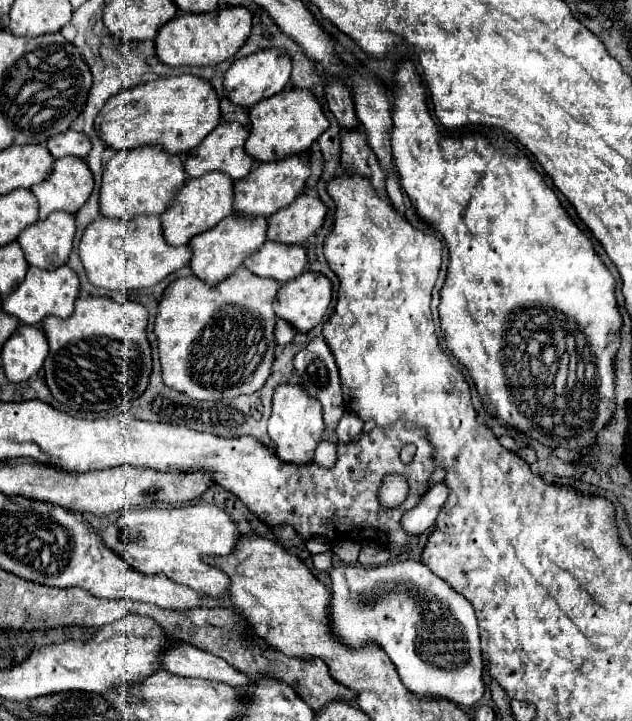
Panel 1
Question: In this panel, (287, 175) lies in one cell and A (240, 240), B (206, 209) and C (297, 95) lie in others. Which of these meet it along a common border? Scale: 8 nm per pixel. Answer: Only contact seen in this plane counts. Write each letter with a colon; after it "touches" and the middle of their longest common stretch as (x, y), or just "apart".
A: touches (250, 214)
B: touches (233, 197)
C: touches (278, 159)

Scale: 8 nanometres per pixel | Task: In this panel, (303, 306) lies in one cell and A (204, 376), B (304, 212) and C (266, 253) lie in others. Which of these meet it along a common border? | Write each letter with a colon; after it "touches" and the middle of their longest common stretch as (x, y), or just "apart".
A: touches (274, 300)
B: apart
C: touches (294, 278)

